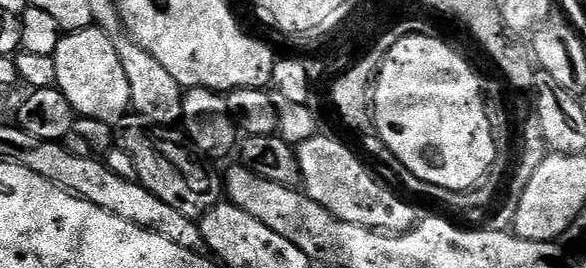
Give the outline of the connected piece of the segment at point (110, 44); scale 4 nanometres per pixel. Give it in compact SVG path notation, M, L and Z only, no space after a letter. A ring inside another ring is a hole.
M92 26L60 35L54 58L57 66L56 85L65 98L69 98L69 106L73 106L76 117L97 118L97 122L114 126L121 117L132 111L125 66L121 66L114 39L102 28Z

